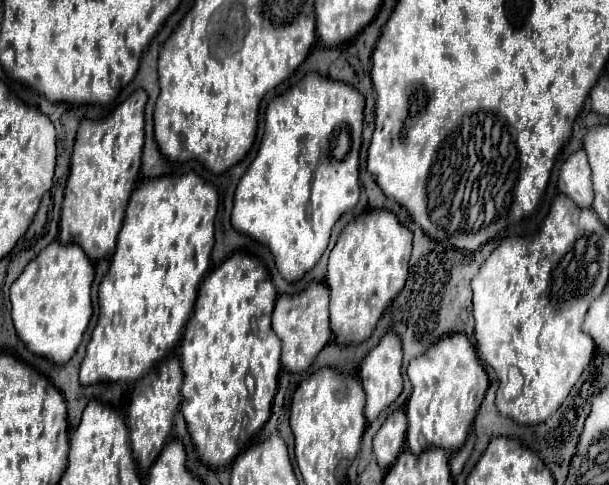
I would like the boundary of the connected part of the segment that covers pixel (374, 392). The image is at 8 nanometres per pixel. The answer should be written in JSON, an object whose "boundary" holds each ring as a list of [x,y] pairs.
{"boundary":[[[388,332],[380,340],[380,344],[374,350],[370,350],[370,354],[366,356],[366,360],[360,368],[360,382],[366,392],[366,406],[364,406],[366,424],[372,424],[380,416],[380,412],[386,410],[402,394],[404,380],[402,380],[400,368],[402,368],[402,346],[398,344],[398,336]]]}

